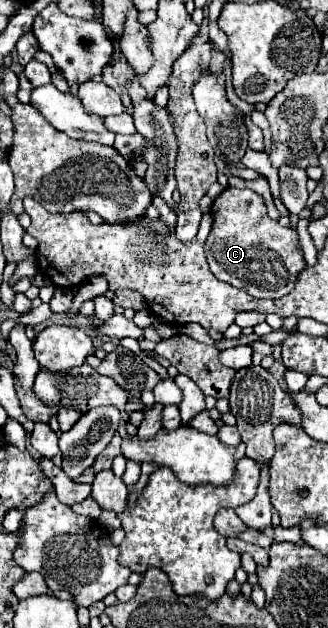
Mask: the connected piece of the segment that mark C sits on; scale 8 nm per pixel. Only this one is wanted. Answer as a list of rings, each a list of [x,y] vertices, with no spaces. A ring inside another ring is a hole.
[[[226,188],[212,204],[212,216],[214,224],[206,238],[206,260],[210,264],[210,270],[216,274],[216,278],[246,290],[254,298],[282,298],[292,292],[296,284],[296,276],[300,270],[304,270],[306,262],[302,256],[302,248],[298,242],[298,232],[292,228],[284,228],[278,222],[270,220],[266,214],[266,204],[260,194],[254,190],[238,190],[238,188]]]

